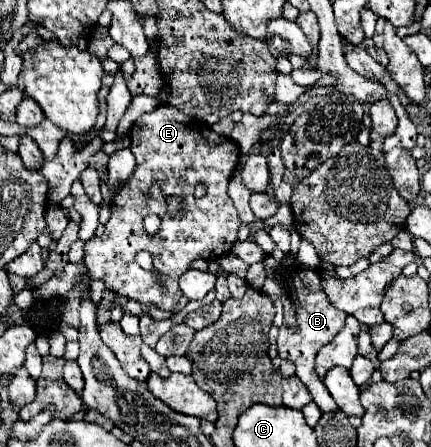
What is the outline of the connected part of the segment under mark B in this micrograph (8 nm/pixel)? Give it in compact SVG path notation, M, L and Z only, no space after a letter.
M291 266L291 268L283 270L281 276L283 276L283 284L287 288L287 294L291 298L297 322L295 322L295 326L285 326L285 324L279 326L279 338L277 338L279 358L295 364L295 374L309 388L313 402L321 408L321 412L335 412L337 404L331 400L331 394L327 392L325 384L319 380L319 376L315 372L315 356L317 356L319 348L325 346L327 342L331 342L335 338L335 334L343 328L347 314L337 310L331 304L331 300L327 298L325 290L321 286L321 274L317 274L313 268Z

